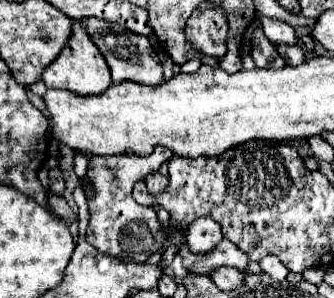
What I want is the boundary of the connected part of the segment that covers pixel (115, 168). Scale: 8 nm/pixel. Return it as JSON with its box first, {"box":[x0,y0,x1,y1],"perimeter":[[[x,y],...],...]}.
{"box":[82,146,174,264],"perimeter":[[[158,146],[148,156],[114,156],[102,158],[92,156],[88,166],[88,180],[82,182],[84,192],[88,196],[90,206],[90,222],[86,230],[86,240],[100,252],[120,258],[122,262],[144,264],[148,256],[158,252],[166,242],[164,226],[160,224],[156,212],[152,208],[136,204],[132,198],[132,186],[138,180],[144,180],[150,172],[156,172],[164,162],[168,162],[174,154]]]}

